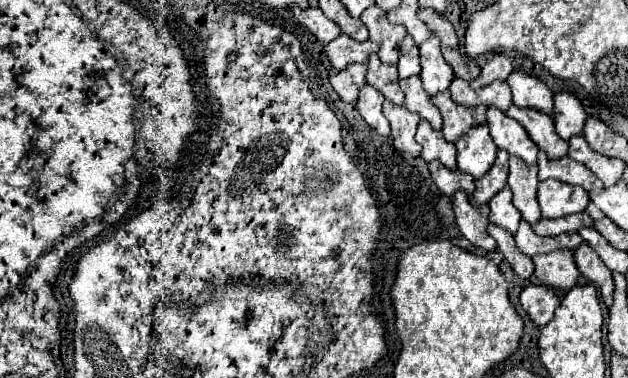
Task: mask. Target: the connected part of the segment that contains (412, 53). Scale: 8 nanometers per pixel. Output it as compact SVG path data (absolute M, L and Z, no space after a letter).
M406 36L400 44L400 54L398 54L398 76L408 78L412 74L420 74L420 58L418 58L418 46L410 36Z

